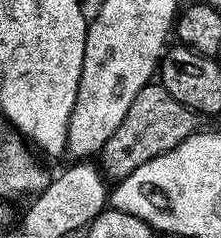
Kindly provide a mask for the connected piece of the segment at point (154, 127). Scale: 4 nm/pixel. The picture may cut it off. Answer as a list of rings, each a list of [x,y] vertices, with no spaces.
[[[159,81],[148,82],[103,149],[102,170],[105,176],[112,181],[126,181],[136,169],[146,165],[146,161],[182,145],[186,137],[195,135],[201,130],[200,122],[201,116],[182,105],[182,101],[174,101]]]

